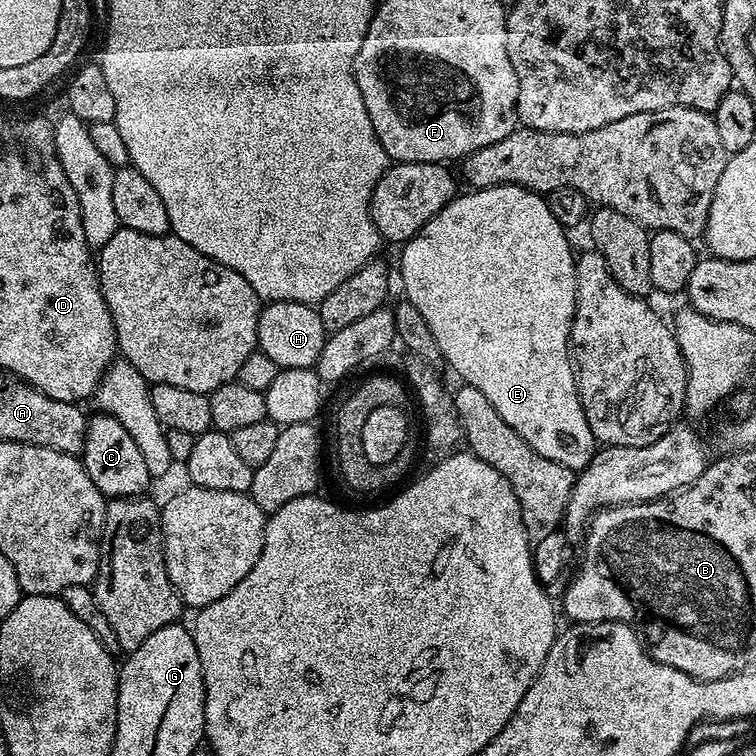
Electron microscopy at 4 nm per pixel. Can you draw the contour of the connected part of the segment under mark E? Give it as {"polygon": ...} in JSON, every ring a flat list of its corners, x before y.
{"polygon":[[497,184,495,188,482,188,469,191,469,193,469,196,464,196,464,194,457,195,456,199,448,203,437,216,432,216,430,222,426,222,423,228,421,228,411,240,403,245,404,253,400,256,400,276,404,279,404,292,408,295,405,296,407,303,414,305,422,314,424,321,430,326,430,330,434,334,436,344,440,347,440,352,443,359,446,361,447,367,449,369,452,367,453,370,461,376,461,381,463,381,464,384,473,384,475,388,482,390,482,394,486,394,486,398,494,406,494,410,498,410,500,417,503,418,505,422,507,422,510,427,512,427,512,429,514,429,533,450,535,450,535,452,542,454,542,458,550,458,554,462,558,462,562,466,566,466,573,470,584,468,590,463,590,461,592,461,592,457,596,455,598,451,598,441,596,435,590,430,588,419,584,413,584,407,580,404,578,376,574,371,574,364,570,359,570,352,568,356,568,348,570,349,570,333,572,331,572,318,576,314,576,260,574,259,574,255,572,256,572,248,568,245,567,238,564,237,567,236,566,230,556,221,554,214,548,209,547,199,545,199,541,193,531,192,529,188,522,188,518,184]]}

